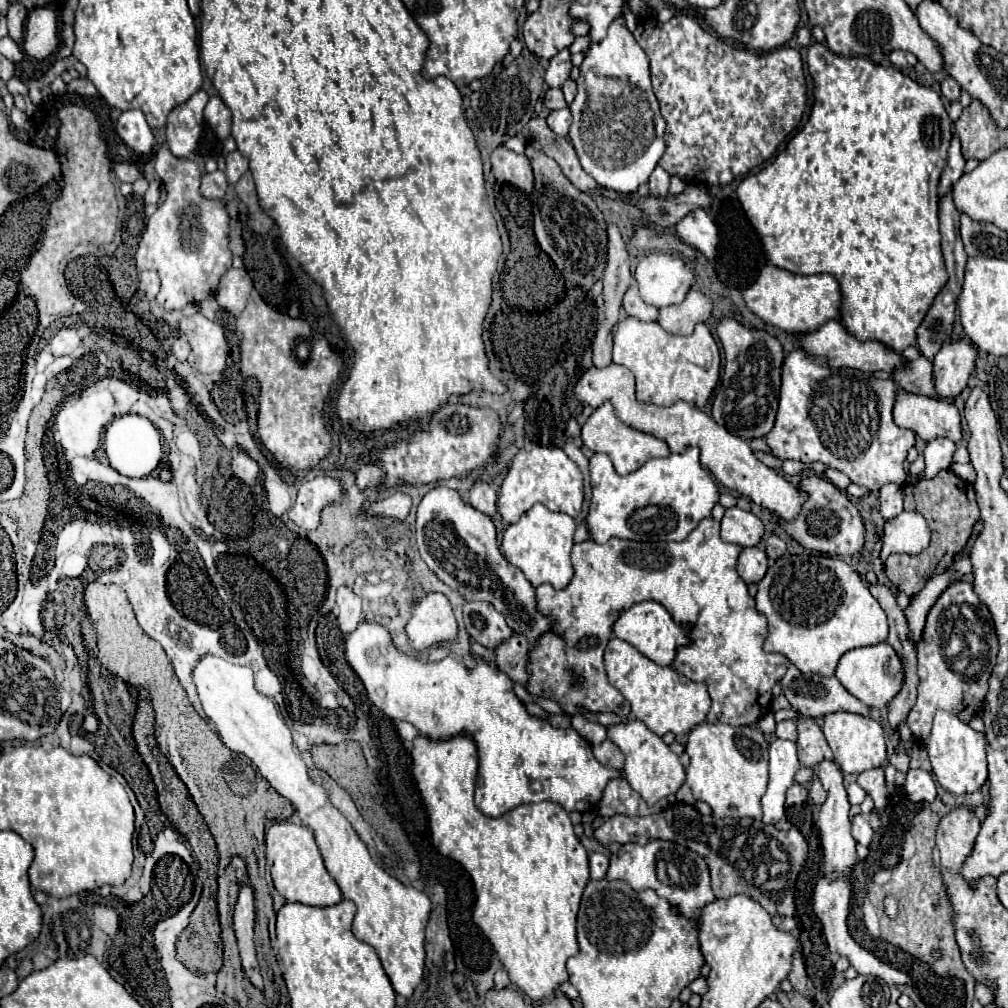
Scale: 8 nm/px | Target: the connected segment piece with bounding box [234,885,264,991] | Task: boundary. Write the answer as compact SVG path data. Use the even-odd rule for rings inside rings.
M244 885L240 889L236 907L234 907L234 931L240 947L240 957L242 957L242 967L246 977L254 987L262 991L262 975L260 967L256 961L256 951L254 951L254 895L250 885Z

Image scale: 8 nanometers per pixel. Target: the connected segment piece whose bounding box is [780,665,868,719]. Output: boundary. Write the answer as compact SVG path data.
M790 665L784 679L780 681L786 699L792 703L792 707L798 713L804 713L808 717L824 717L828 713L838 713L838 711L848 711L848 713L856 713L856 715L864 715L868 717L868 707L856 699L854 695L850 695L842 683L832 675L832 677L824 677L824 675L804 675L796 665Z

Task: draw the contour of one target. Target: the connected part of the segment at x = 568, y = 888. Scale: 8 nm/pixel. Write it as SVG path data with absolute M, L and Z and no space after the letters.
M458 733L450 739L430 739L418 735L412 741L412 775L420 797L428 811L434 847L454 861L458 861L472 877L476 891L476 905L472 921L490 939L502 965L508 969L510 981L530 999L546 999L554 989L568 981L566 961L576 955L576 913L582 891L590 881L588 853L572 831L568 813L552 801L526 803L510 809L500 817L486 817L474 803L474 783L478 773L478 751L474 739Z

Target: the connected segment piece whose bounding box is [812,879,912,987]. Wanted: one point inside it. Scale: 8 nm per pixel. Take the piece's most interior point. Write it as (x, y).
(831, 899)

